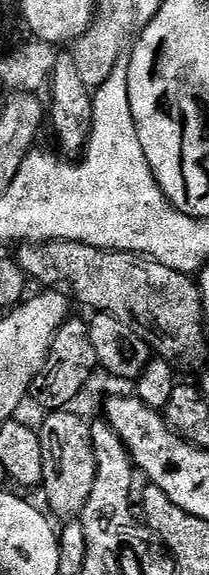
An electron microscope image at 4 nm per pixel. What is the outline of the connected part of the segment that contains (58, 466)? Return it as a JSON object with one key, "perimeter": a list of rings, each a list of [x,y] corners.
{"perimeter":[[[66,410],[49,411],[43,417],[38,434],[42,445],[42,492],[48,502],[47,510],[53,516],[79,516],[90,497],[96,476],[92,428],[87,418]]]}

